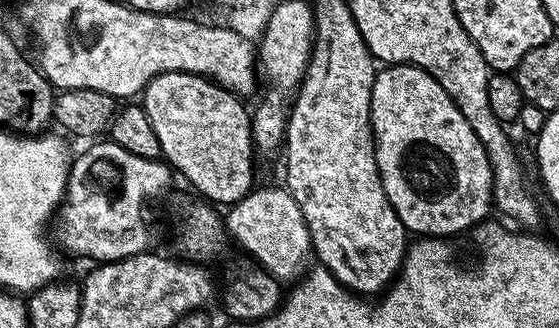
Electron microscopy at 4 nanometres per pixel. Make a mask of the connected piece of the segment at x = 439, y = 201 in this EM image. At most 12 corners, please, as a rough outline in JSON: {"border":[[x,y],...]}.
{"border":[[423,69],[374,74],[382,186],[411,234],[491,216],[492,167]]}

